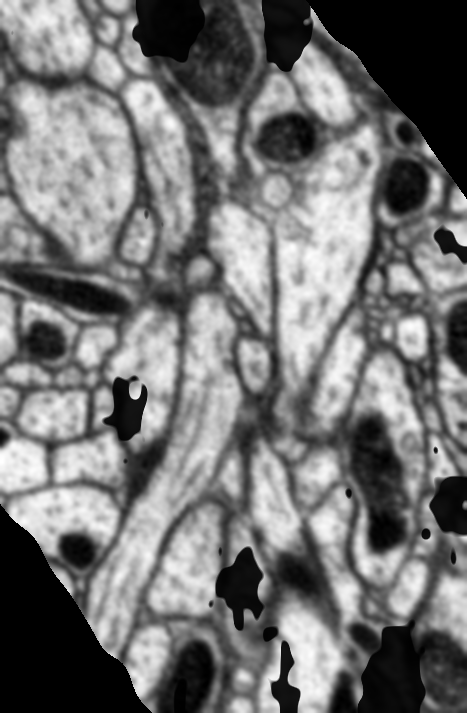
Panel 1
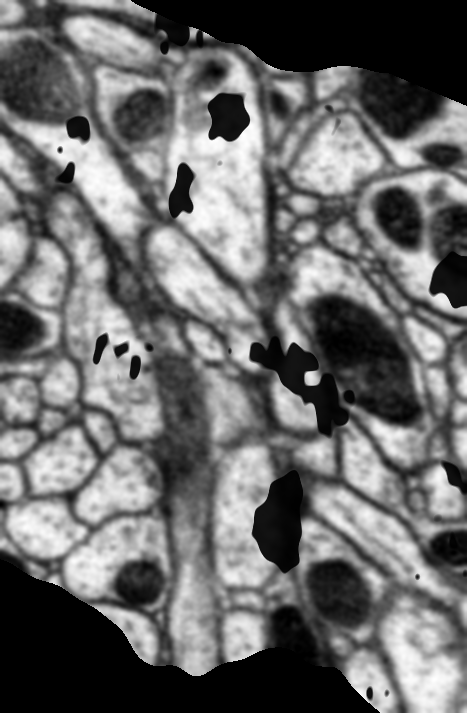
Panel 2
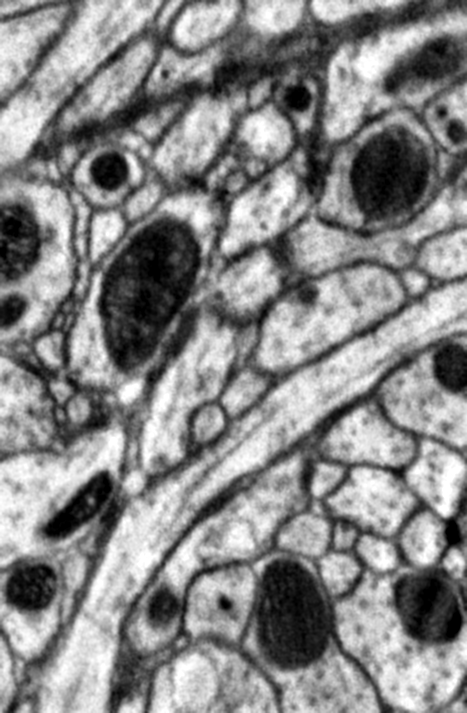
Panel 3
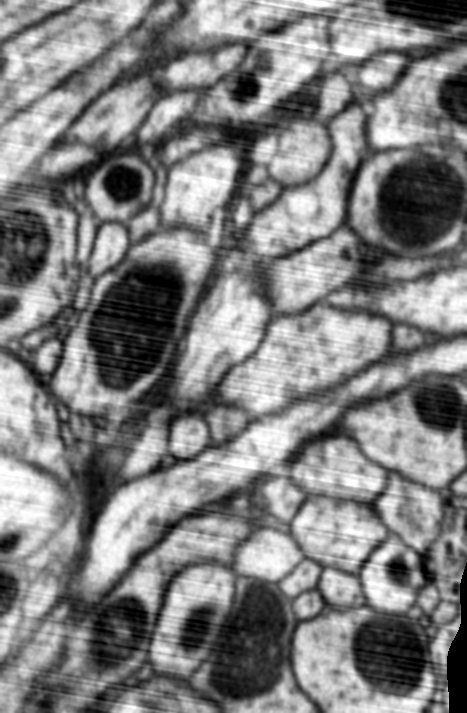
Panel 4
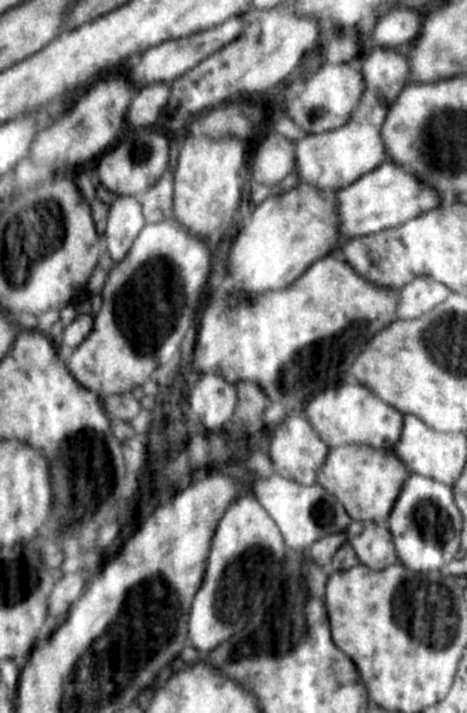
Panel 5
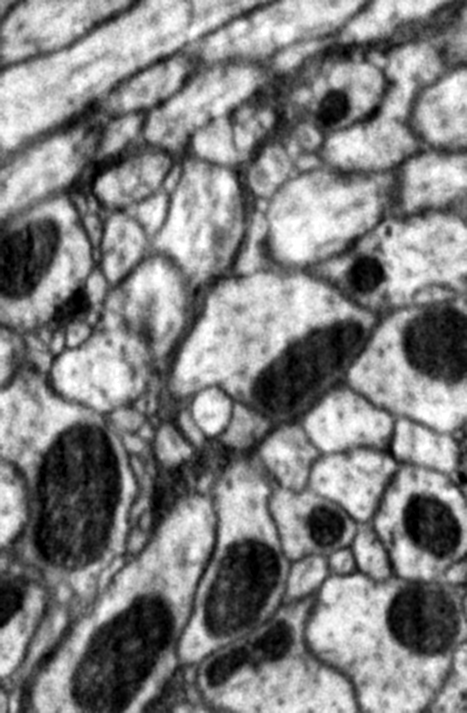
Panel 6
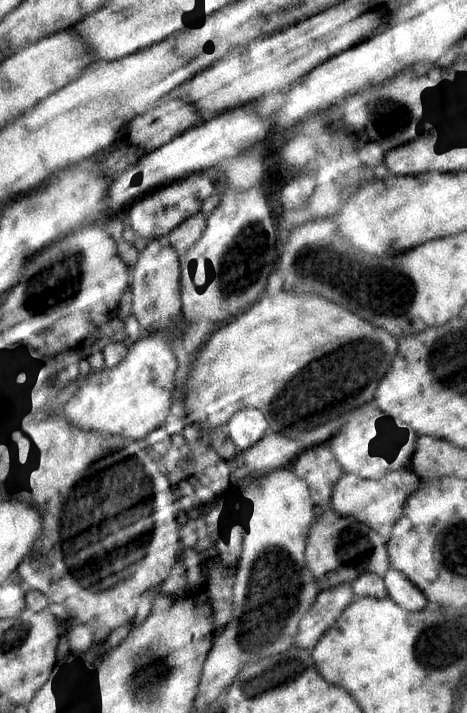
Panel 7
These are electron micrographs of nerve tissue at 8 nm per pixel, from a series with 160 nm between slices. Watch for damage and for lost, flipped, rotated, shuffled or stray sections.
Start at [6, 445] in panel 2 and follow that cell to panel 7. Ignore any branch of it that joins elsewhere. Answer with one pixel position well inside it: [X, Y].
[411, 599]

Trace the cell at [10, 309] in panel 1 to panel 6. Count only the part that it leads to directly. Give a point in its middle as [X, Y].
[395, 640]

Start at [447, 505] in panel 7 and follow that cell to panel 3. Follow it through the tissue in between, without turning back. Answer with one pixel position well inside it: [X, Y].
[425, 540]

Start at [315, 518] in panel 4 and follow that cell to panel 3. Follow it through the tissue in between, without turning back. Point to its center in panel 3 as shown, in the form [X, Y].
[375, 499]

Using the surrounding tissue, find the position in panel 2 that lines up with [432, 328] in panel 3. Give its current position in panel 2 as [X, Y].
[188, 578]

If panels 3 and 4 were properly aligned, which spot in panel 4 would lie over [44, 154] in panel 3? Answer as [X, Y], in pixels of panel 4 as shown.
[65, 150]

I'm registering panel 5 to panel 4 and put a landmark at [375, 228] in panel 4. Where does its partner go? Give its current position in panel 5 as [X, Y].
[394, 176]

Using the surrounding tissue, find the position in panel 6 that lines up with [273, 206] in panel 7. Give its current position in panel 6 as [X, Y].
[236, 193]

